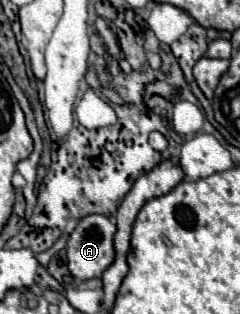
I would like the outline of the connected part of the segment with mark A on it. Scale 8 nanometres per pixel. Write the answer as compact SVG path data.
M85 215L67 241L67 267L75 279L101 277L115 259L113 235L117 227L105 215Z

